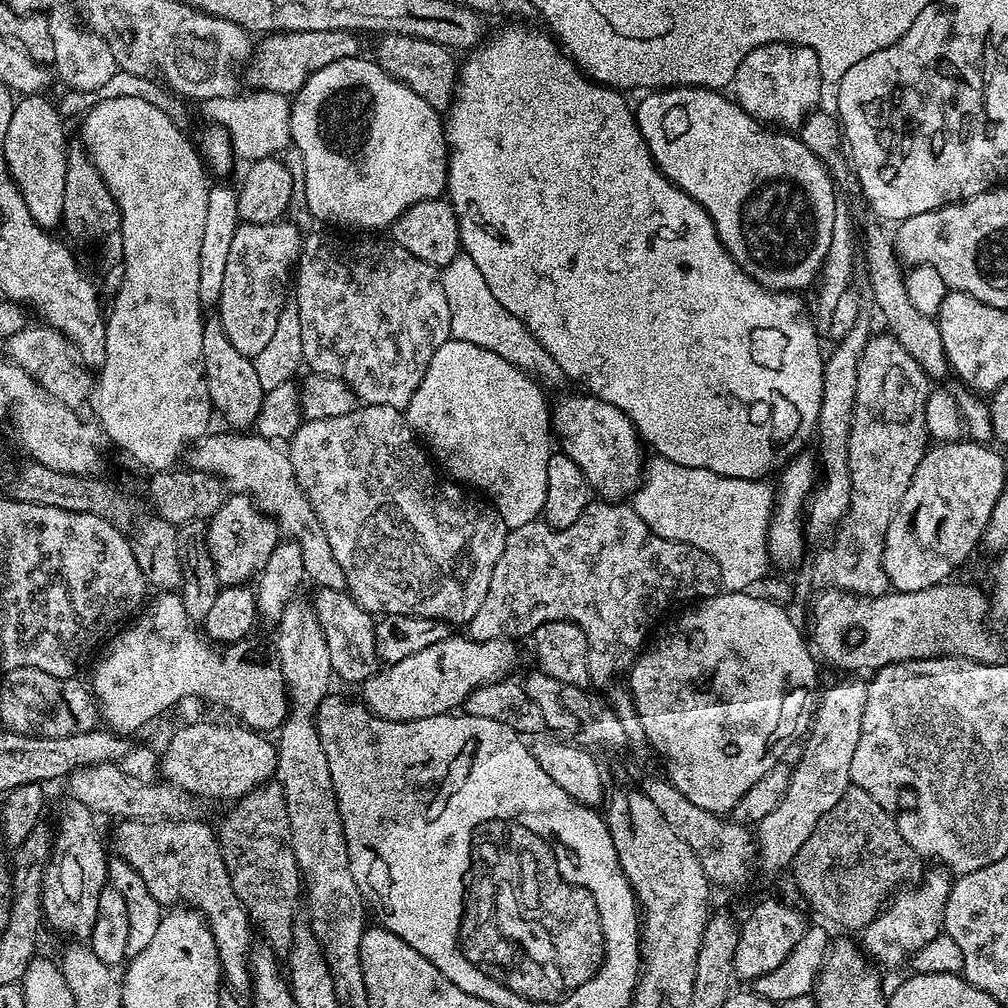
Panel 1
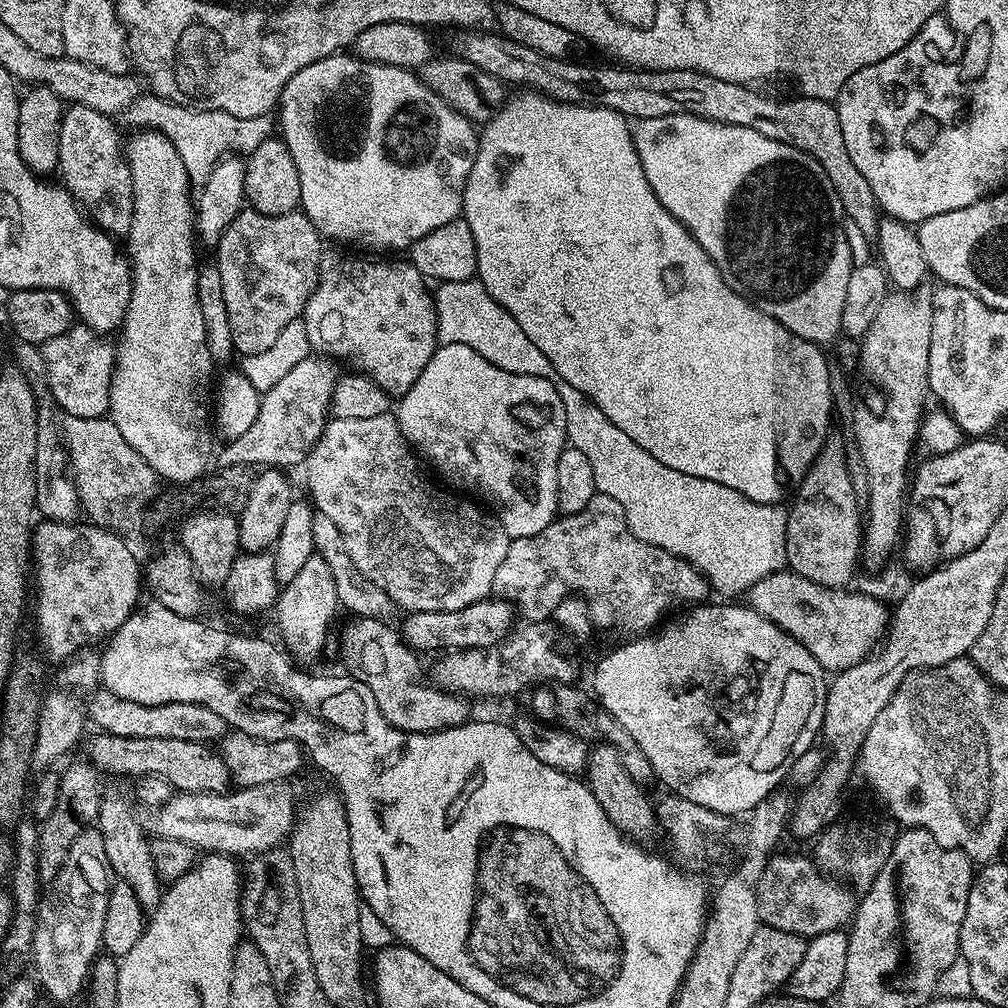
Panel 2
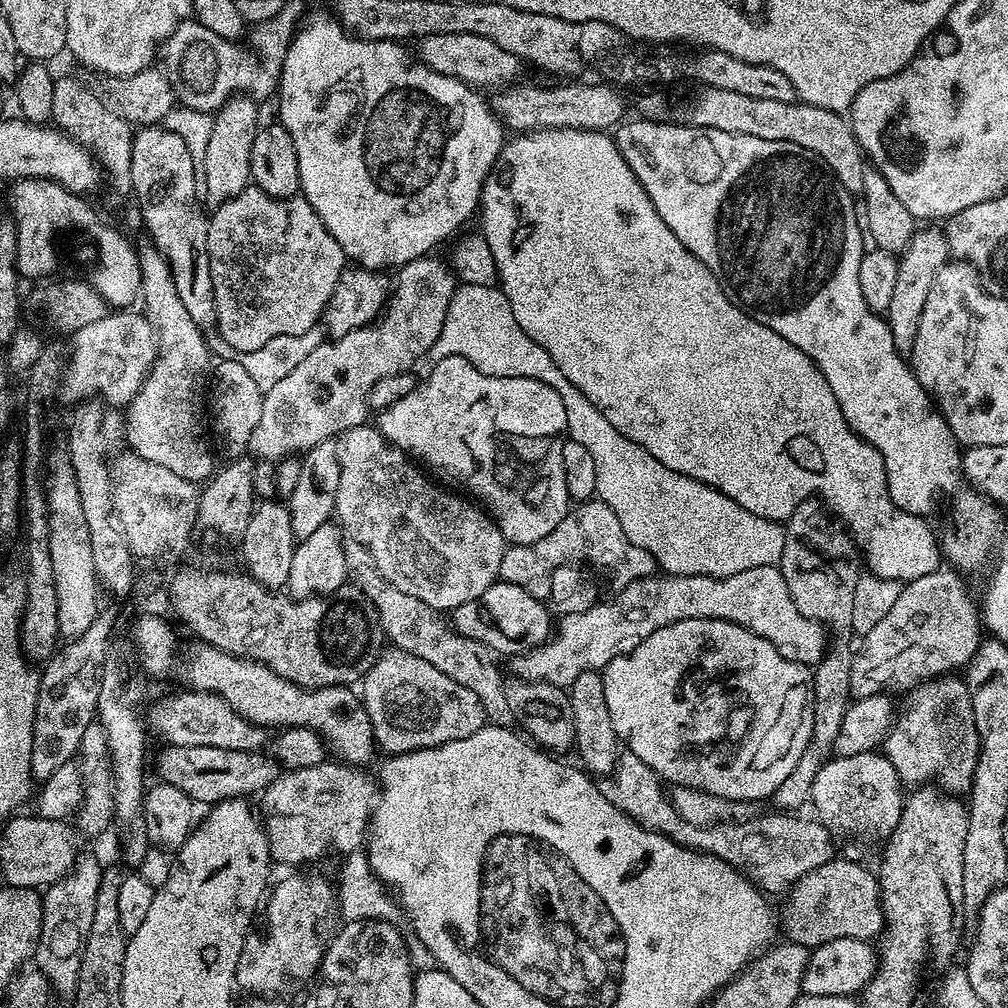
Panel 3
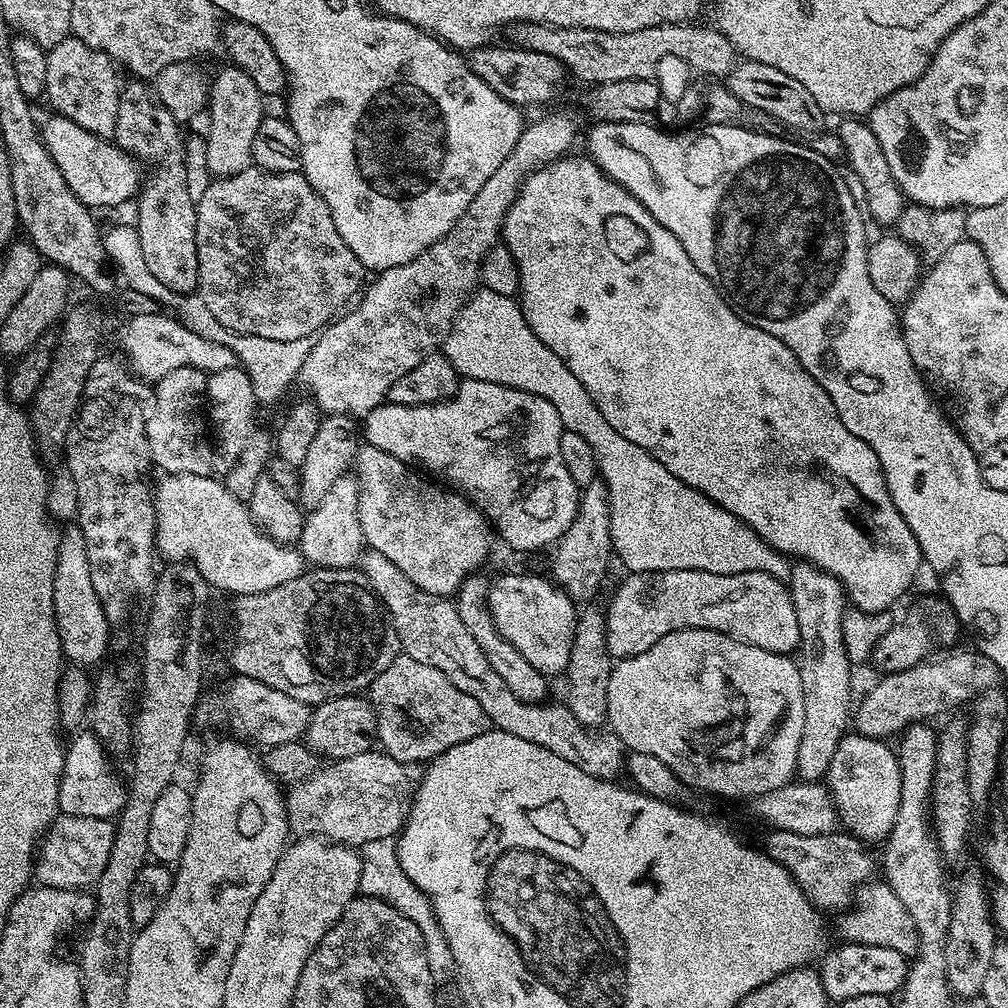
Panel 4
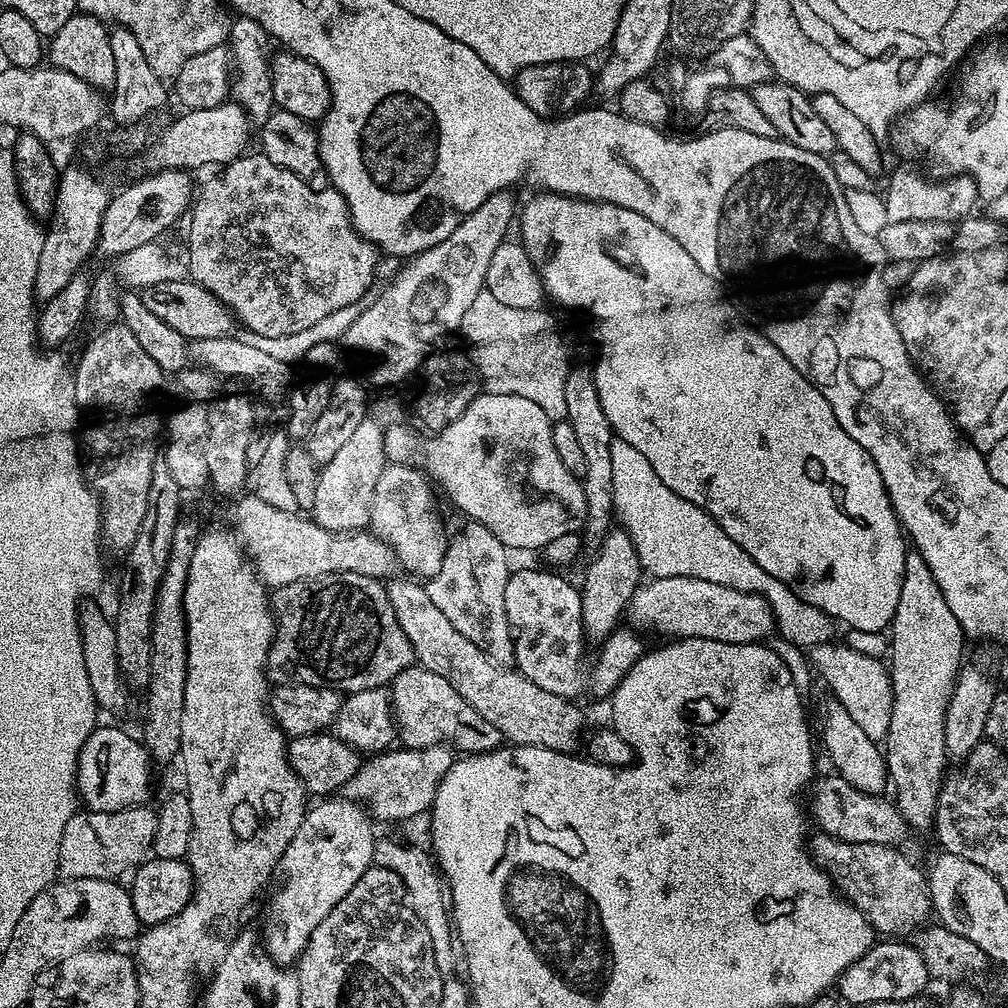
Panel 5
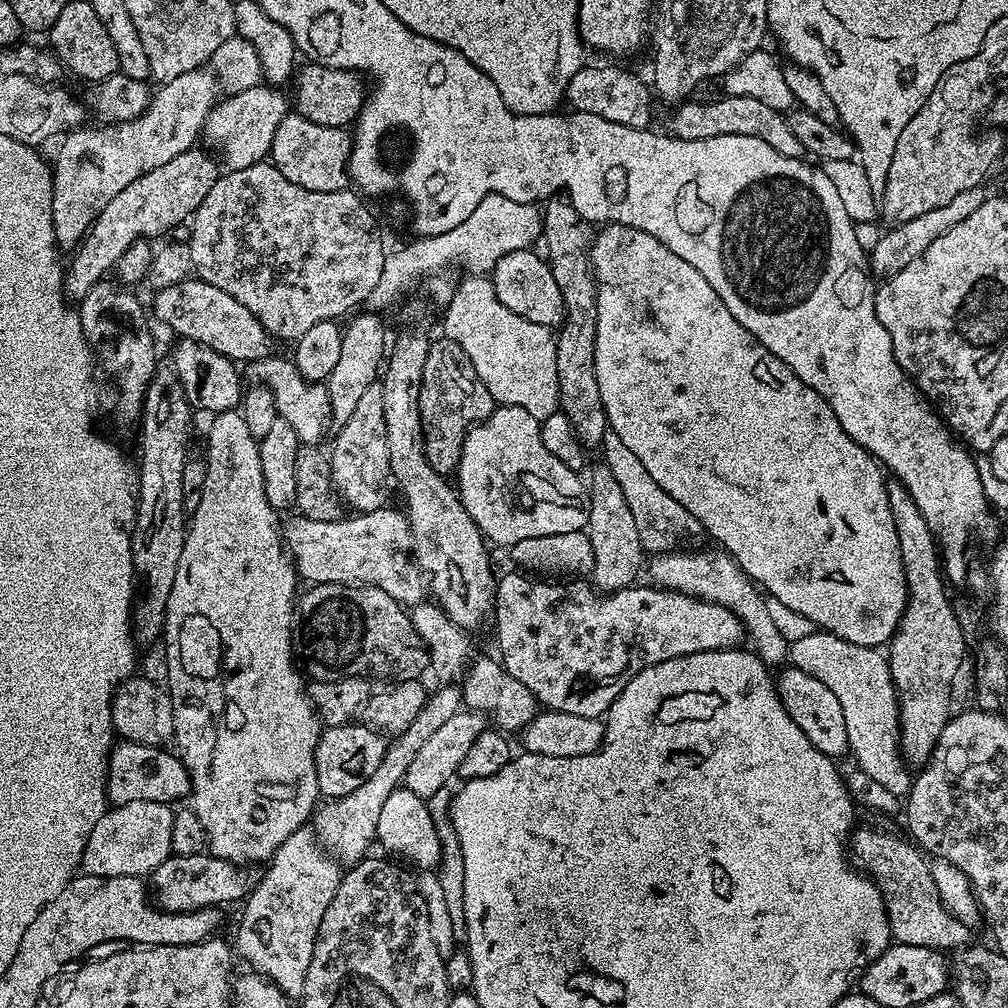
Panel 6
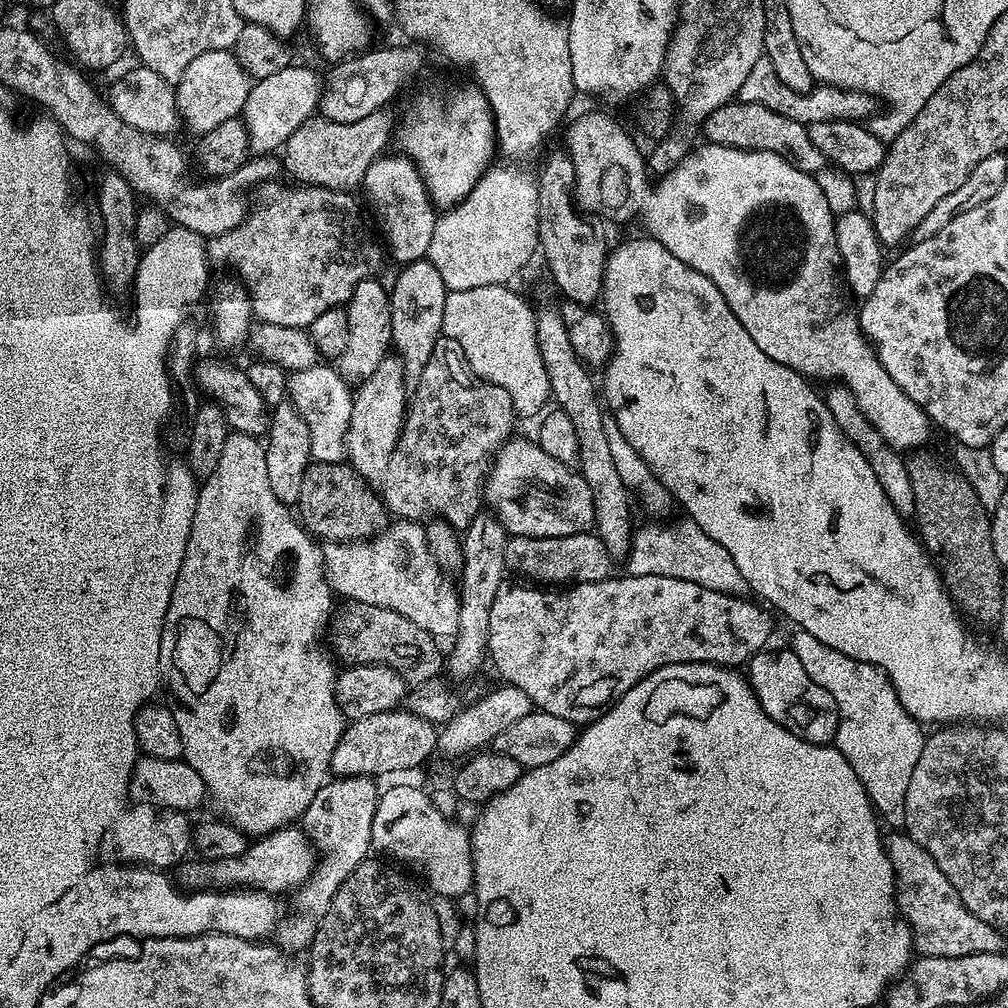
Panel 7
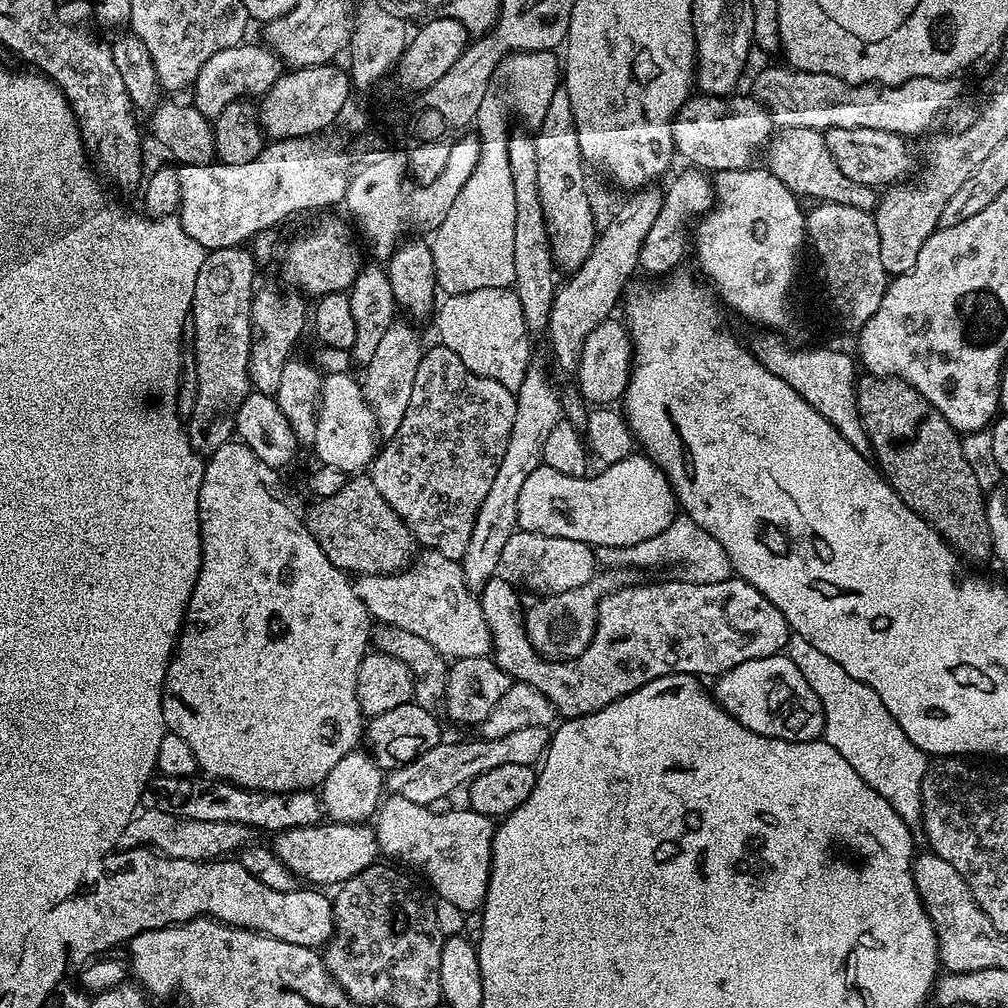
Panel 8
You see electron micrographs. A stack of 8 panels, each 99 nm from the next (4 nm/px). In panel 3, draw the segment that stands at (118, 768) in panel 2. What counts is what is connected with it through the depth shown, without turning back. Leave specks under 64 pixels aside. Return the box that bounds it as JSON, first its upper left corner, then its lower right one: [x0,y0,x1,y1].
[156,744,282,806]

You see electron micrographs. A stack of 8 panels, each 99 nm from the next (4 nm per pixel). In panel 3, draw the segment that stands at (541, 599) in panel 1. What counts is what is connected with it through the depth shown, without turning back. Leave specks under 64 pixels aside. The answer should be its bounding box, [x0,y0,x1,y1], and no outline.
[499,498,658,598]

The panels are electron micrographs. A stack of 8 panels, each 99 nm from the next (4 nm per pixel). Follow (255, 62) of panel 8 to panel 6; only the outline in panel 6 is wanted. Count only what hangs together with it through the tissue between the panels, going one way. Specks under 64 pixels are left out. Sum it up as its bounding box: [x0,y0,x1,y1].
[52,70,218,249]

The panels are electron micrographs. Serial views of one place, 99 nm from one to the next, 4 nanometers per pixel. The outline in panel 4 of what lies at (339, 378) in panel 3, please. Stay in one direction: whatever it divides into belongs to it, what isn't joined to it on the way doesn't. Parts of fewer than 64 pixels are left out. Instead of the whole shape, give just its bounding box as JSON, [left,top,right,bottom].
[298,112,580,418]

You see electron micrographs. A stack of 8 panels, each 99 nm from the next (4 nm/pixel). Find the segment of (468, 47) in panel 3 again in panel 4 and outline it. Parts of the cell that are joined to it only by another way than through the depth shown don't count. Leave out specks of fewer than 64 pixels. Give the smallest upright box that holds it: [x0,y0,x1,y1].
[468,44,567,108]

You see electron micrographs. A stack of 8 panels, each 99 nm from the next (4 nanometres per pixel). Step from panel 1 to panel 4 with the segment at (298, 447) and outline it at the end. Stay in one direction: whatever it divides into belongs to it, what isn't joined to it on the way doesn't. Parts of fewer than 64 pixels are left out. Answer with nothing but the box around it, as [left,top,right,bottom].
[354,443,494,597]

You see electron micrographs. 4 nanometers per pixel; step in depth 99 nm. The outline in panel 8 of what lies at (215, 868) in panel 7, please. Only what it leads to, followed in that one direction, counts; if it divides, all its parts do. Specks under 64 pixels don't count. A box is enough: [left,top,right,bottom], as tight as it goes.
[270,822,378,886]

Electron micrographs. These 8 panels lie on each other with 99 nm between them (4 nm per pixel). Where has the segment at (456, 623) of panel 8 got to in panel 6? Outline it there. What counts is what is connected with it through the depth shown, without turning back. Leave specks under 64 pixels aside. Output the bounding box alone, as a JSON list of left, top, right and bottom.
[282,507,426,606]

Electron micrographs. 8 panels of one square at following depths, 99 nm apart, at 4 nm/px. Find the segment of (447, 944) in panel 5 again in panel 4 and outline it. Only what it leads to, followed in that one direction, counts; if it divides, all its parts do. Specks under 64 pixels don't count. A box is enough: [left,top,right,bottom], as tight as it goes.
[359,837,457,986]

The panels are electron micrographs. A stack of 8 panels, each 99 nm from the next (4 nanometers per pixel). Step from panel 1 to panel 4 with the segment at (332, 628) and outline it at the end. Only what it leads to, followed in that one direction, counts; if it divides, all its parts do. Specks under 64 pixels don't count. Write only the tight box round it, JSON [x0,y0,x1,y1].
[366,654,489,762]

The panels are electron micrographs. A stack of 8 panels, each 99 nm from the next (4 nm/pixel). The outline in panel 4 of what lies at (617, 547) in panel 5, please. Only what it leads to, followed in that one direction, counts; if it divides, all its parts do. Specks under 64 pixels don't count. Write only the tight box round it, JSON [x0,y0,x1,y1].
[563,606,614,730]

